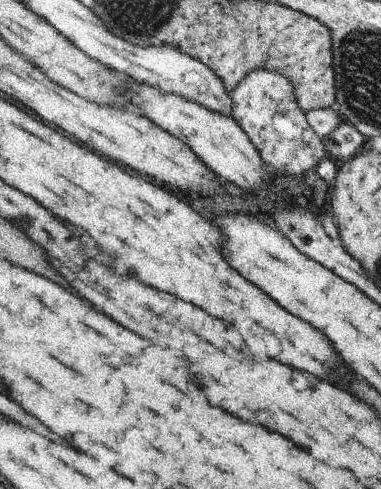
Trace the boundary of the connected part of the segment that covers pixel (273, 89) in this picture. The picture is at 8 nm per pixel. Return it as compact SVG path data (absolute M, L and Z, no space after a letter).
M259 68L250 71L232 90L231 117L248 135L270 172L276 175L300 174L328 157L324 140L310 126L294 94L294 85L283 74Z

